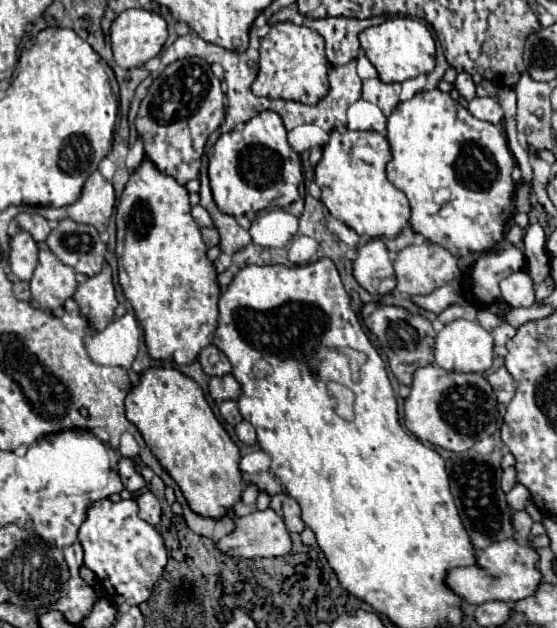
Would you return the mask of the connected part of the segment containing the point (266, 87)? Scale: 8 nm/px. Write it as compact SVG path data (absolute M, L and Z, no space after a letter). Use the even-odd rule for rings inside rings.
M276 23L270 33L260 41L260 69L252 83L252 93L270 99L290 99L304 105L316 105L326 97L328 83L328 59L324 53L324 39L318 31L294 23Z

